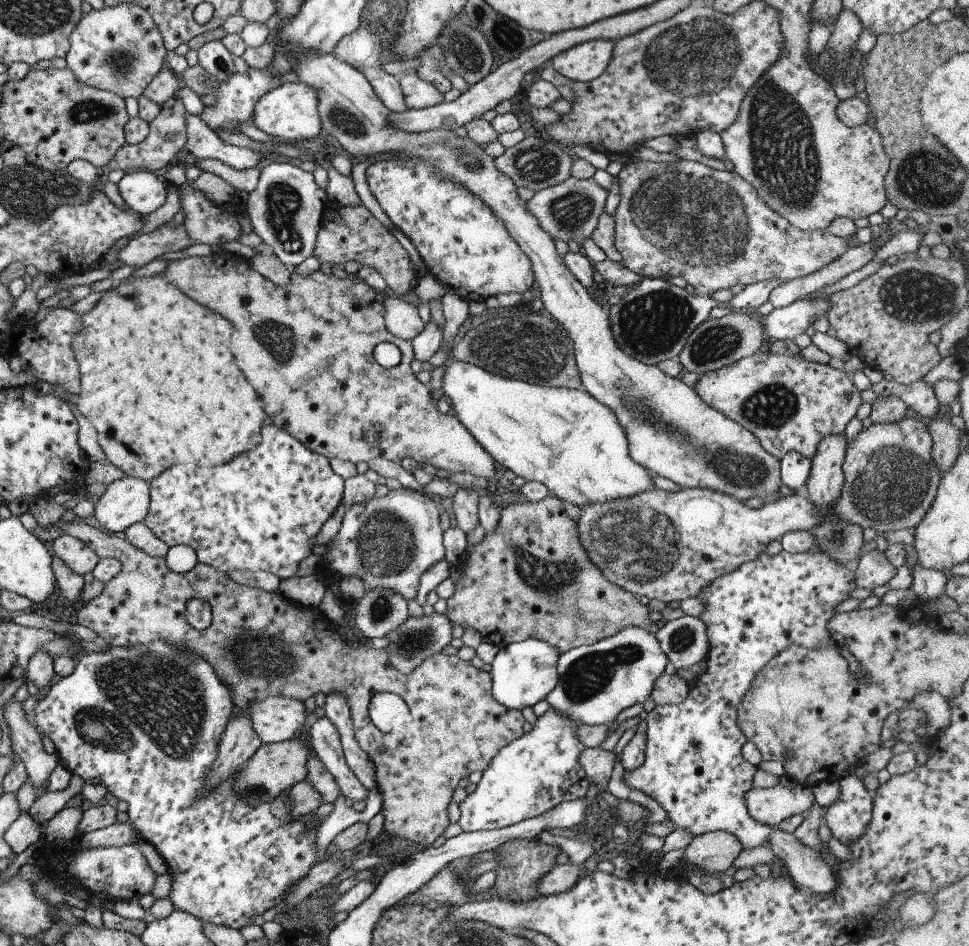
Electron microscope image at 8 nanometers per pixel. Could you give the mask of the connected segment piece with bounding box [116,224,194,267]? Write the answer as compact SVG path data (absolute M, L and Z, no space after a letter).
M163 224L147 234L139 234L128 240L116 256L121 264L141 267L164 253L182 250L191 244L194 243L189 240L183 224L174 228Z

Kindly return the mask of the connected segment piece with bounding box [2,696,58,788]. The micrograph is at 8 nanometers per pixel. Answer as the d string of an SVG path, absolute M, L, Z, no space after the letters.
M13 696L3 704L2 716L8 728L10 750L13 756L23 762L26 770L26 782L33 788L41 786L53 767L58 763L55 754L47 754L41 742L37 728L33 728L25 716L21 701L15 701Z

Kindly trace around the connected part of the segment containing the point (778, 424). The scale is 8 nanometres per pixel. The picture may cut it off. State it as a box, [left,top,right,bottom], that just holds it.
[693,348,862,461]

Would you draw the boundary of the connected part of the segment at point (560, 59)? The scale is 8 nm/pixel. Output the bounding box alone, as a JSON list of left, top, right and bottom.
[550,39,613,82]

